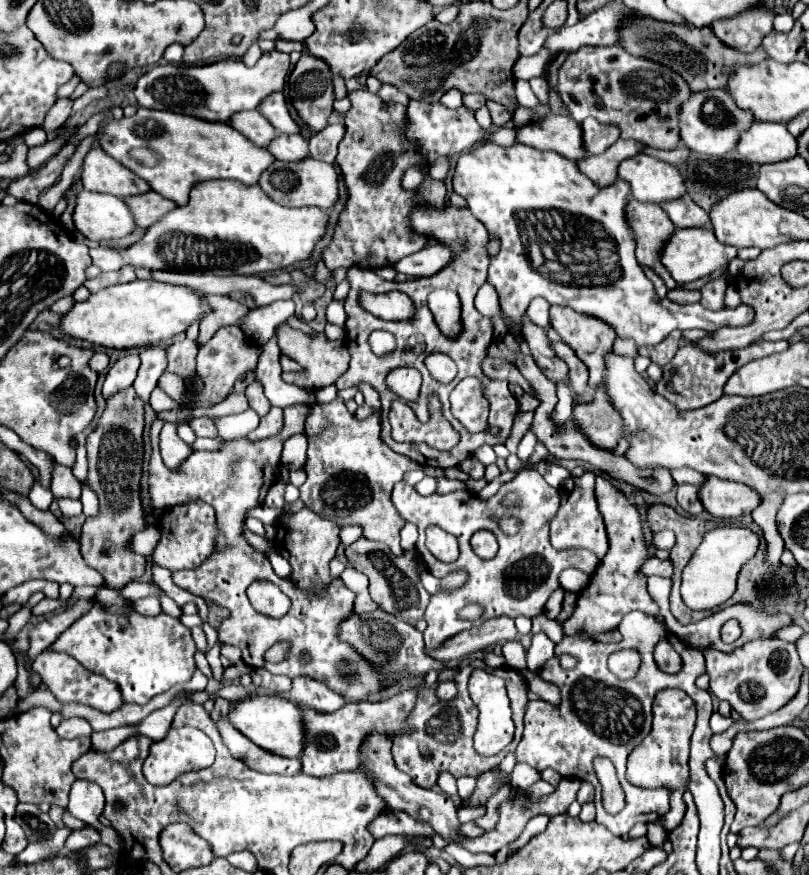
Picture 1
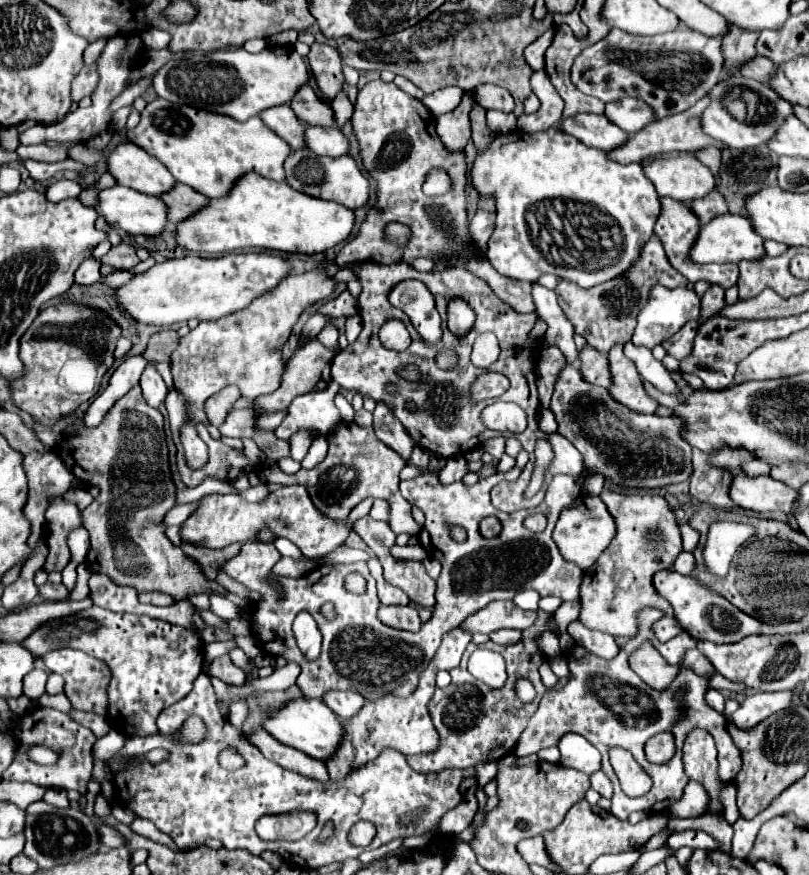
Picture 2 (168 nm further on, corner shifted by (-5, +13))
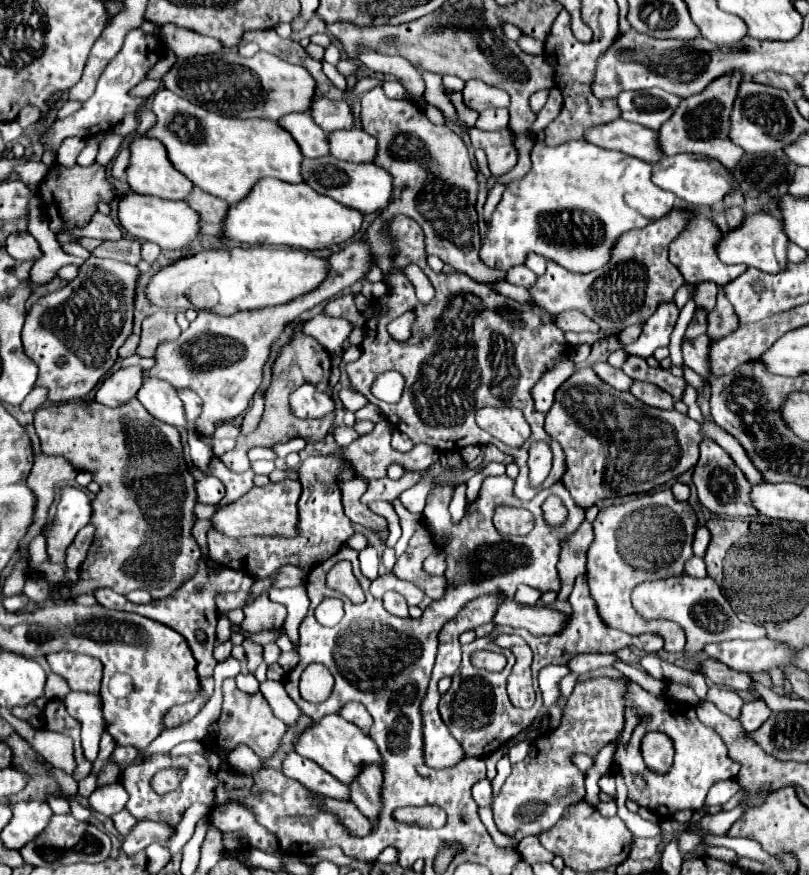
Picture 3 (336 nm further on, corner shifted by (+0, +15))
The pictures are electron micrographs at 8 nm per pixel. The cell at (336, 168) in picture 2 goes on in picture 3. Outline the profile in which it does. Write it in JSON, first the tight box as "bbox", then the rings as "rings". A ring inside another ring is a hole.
{"bbox":[300,155,392,213],"rings":[[[324,155],[318,159],[302,159],[300,173],[304,183],[308,183],[314,191],[340,201],[346,207],[352,207],[360,213],[372,213],[388,205],[392,197],[392,177],[376,167],[374,163],[348,163],[340,161],[332,155]]]}

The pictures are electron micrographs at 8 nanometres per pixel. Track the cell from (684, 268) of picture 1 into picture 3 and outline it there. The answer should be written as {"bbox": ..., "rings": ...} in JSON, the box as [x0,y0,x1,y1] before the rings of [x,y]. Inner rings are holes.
{"bbox":[716,213,788,273],"rings":[[[754,213],[746,215],[736,229],[722,235],[722,239],[716,243],[716,253],[724,263],[744,263],[764,273],[778,273],[786,267],[786,245],[788,239],[784,239],[780,219],[768,213]]]}

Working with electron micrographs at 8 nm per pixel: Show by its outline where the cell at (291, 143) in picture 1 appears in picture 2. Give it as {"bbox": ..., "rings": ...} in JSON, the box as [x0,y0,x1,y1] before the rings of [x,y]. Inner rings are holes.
{"bbox":[305,127,349,157],"rings":[[[307,127],[305,139],[307,147],[317,155],[337,157],[349,153],[349,141],[339,127]]]}

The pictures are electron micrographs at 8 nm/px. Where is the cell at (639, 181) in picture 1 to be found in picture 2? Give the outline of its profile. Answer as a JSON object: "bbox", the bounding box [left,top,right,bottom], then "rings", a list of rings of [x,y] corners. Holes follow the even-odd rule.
{"bbox":[643,153,715,205],"rings":[[[665,153],[665,155],[655,157],[655,159],[653,157],[645,159],[643,171],[645,171],[647,179],[651,179],[651,183],[655,185],[655,189],[661,197],[671,197],[671,199],[677,199],[677,201],[687,203],[687,205],[695,199],[709,195],[715,189],[715,177],[713,177],[711,169],[705,167],[691,153]]]}

